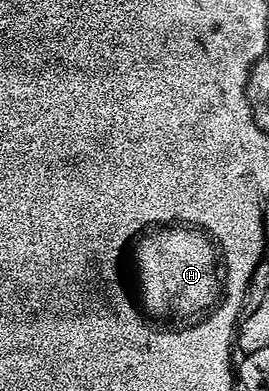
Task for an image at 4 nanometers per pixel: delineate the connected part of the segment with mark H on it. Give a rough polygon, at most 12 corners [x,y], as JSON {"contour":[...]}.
{"contour":[[190,220],[128,234],[118,281],[142,325],[202,328],[234,293]]}

